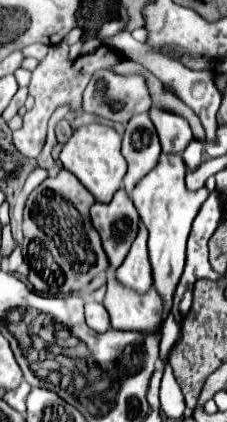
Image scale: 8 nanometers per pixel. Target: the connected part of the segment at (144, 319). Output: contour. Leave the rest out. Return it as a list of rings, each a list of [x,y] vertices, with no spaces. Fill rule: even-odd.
[[[107,272],[107,294],[105,308],[111,316],[111,326],[115,330],[135,330],[141,334],[155,334],[159,322],[163,320],[163,298],[155,288],[149,294],[135,294],[127,288],[121,288],[113,278],[113,272]]]

